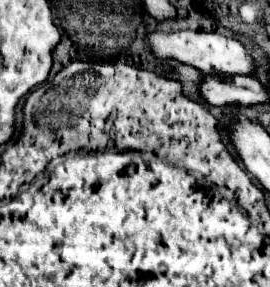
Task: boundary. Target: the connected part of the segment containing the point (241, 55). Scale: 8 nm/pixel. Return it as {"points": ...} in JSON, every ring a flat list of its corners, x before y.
{"points":[[182,30,182,32,172,32,172,34,164,34,164,32,152,32,148,36,148,44,152,48,152,52,158,58,176,58,184,64,194,66,196,70,208,74,208,72,220,72,220,74,252,74,252,58,248,56,248,52,244,50,244,46,238,40,232,38,224,38,216,32,190,32,190,30]]}

